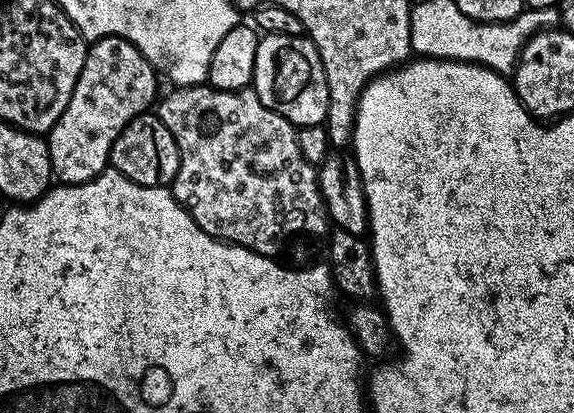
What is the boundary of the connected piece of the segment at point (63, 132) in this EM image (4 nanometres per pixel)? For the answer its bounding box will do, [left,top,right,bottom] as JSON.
[45,37,156,184]

